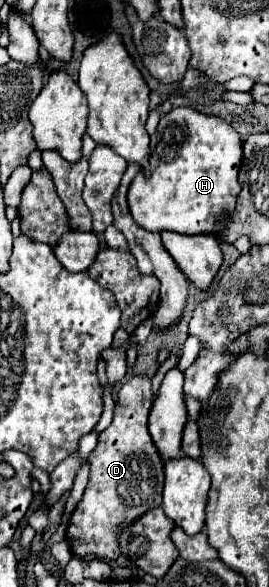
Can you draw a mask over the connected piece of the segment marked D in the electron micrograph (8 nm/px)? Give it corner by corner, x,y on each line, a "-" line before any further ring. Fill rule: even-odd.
141,375
127,379
119,391
111,425
99,433
97,447
89,455
91,475
83,499
73,511
67,527
71,553
77,557
99,557
115,561
121,555
119,531
147,511
161,505
163,463
147,431
147,417
153,405
151,381

